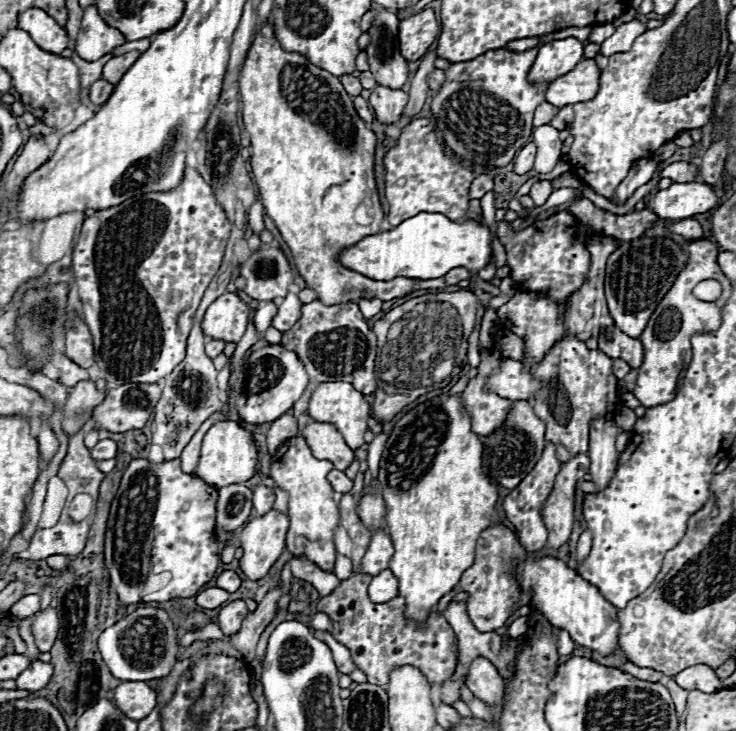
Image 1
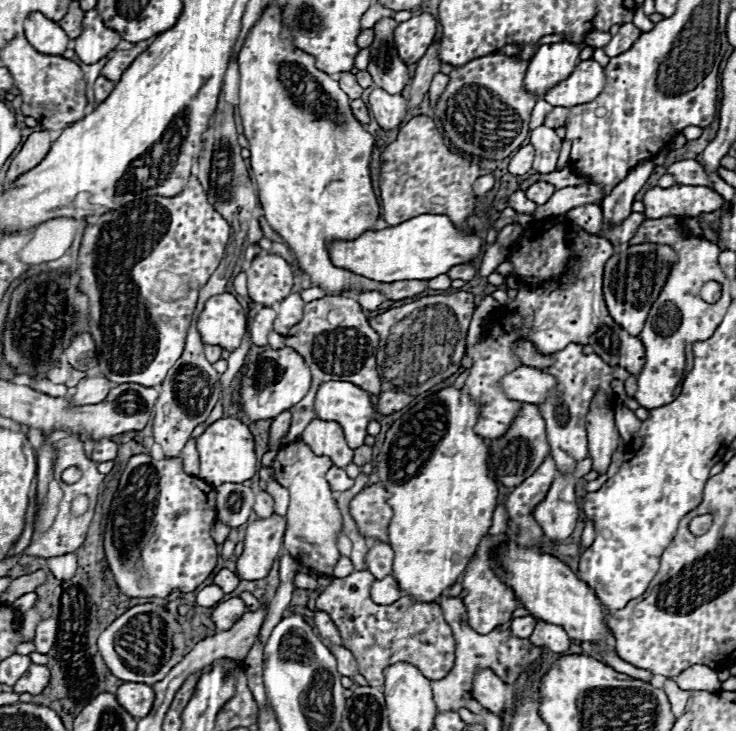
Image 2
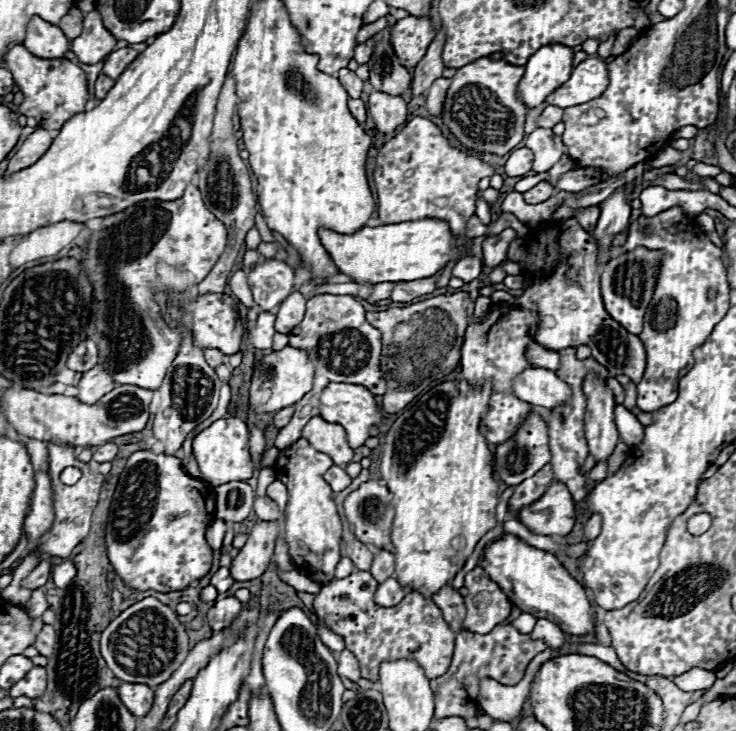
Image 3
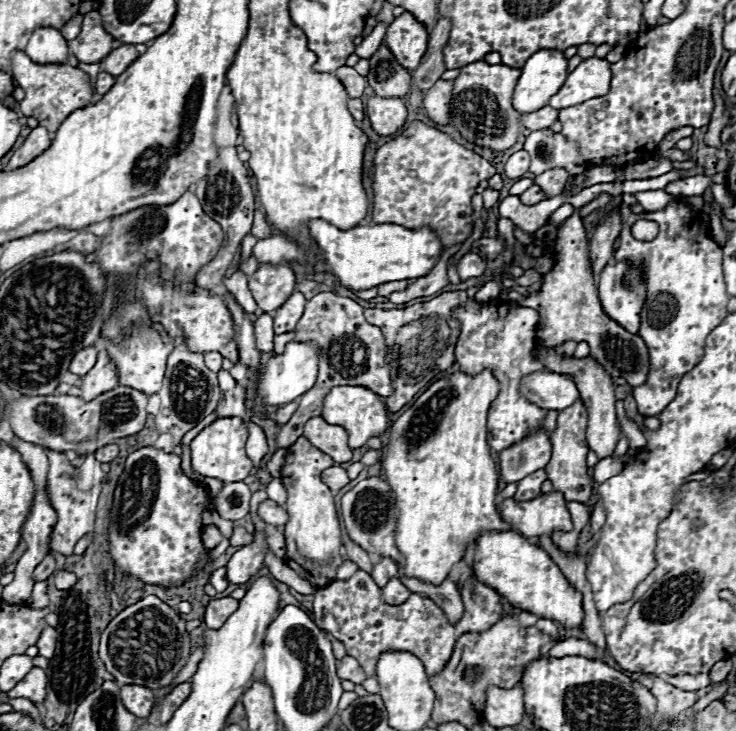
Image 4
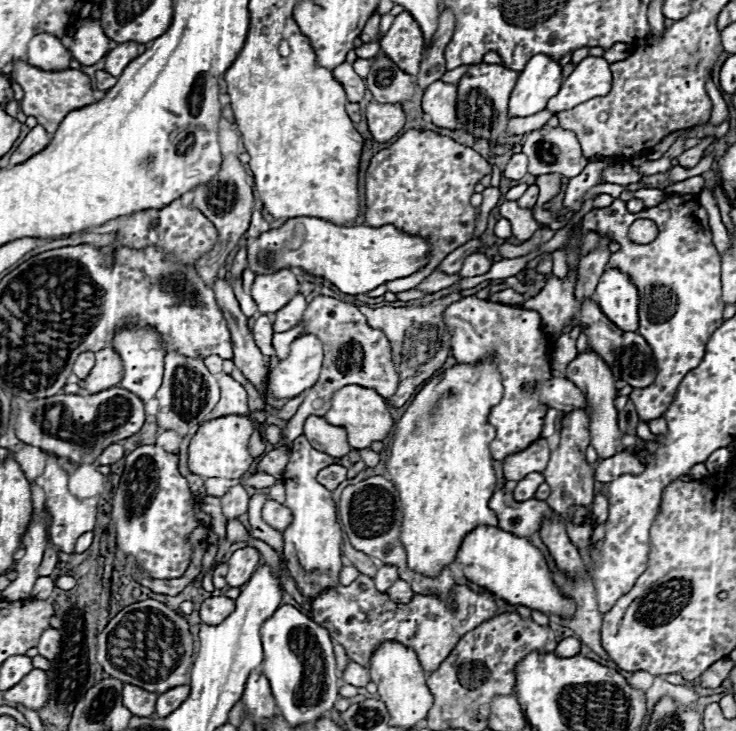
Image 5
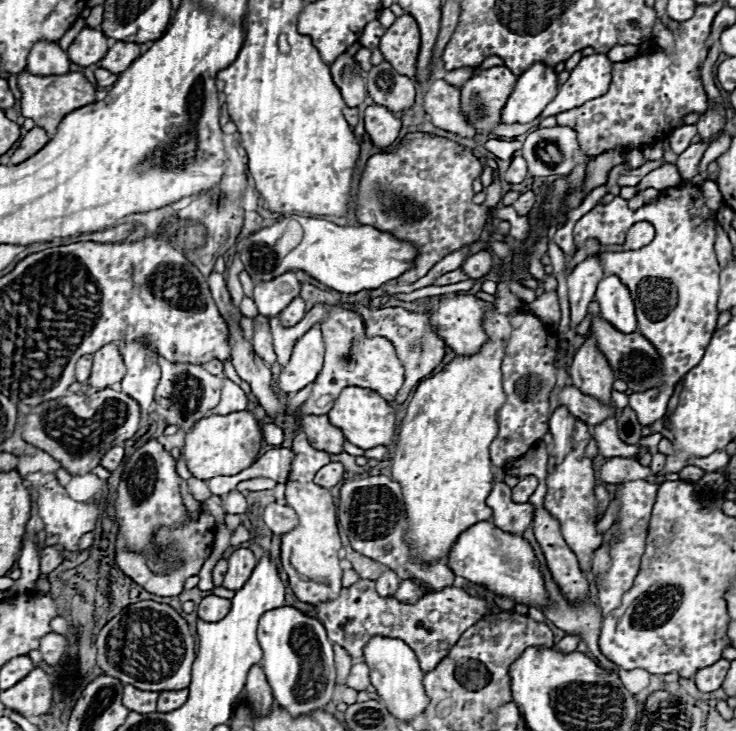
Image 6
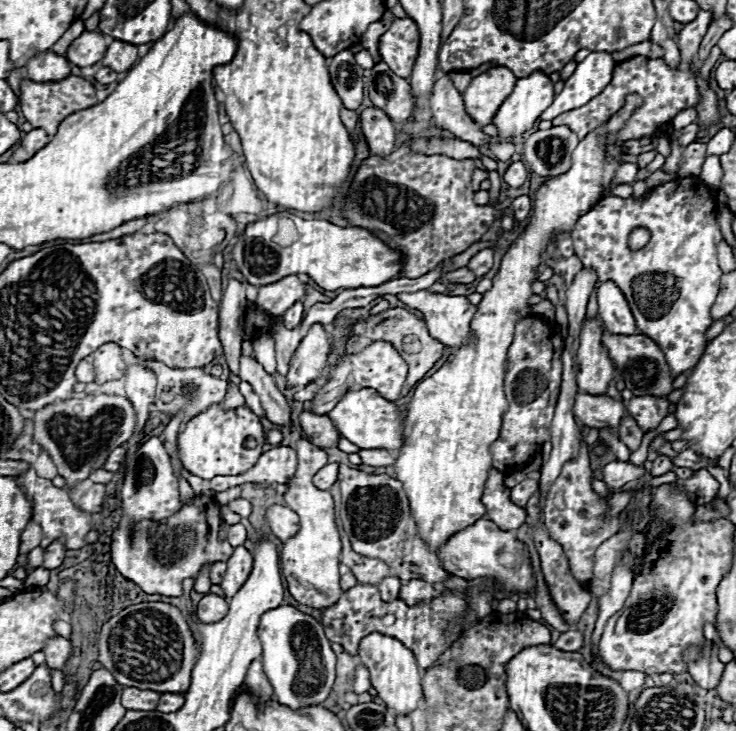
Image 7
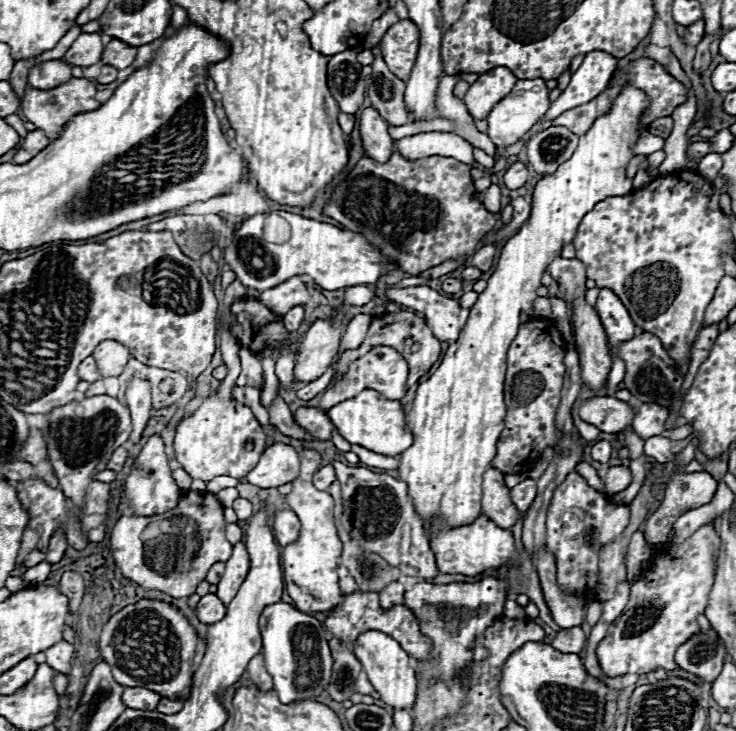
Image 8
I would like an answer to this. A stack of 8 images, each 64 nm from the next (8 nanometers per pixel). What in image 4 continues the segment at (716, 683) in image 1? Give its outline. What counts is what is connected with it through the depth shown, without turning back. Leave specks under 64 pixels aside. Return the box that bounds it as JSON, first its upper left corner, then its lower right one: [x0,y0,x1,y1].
[668,674,710,690]

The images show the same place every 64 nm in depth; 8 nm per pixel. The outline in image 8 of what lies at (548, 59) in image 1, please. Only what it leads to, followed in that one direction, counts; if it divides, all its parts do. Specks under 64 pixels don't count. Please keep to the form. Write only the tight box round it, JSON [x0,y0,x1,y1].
[484,78,550,148]

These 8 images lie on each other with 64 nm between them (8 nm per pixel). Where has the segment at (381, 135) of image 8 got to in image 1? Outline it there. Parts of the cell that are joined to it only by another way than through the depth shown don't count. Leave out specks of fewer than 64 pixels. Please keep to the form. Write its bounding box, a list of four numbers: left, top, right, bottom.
[370,86,408,124]

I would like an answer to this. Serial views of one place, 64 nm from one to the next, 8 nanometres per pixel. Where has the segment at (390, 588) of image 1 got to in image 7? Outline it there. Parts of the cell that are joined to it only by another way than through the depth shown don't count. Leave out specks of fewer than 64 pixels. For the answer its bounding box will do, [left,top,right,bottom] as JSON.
[400,580,444,606]

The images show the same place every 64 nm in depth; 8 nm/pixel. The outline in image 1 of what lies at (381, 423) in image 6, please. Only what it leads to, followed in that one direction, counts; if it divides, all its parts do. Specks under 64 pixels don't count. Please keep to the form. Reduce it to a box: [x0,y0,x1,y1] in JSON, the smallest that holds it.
[308,382,372,450]

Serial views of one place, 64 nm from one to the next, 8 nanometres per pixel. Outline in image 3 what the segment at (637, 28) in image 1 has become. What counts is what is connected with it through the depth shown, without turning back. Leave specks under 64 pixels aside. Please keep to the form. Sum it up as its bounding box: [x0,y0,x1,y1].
[612,28,638,54]

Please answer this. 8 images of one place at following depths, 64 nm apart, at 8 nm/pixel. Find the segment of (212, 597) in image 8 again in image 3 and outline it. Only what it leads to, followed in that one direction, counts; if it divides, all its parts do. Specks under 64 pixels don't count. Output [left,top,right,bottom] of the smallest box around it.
[208,596,242,632]

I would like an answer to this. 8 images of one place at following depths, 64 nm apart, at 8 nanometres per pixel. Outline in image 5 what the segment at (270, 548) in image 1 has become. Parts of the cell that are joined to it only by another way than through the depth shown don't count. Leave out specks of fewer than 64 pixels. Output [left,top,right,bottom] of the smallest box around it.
[226,548,260,588]

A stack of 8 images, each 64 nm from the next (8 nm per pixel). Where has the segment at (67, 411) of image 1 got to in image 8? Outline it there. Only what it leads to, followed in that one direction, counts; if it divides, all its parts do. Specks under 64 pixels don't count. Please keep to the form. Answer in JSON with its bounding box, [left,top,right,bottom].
[92,340,128,376]

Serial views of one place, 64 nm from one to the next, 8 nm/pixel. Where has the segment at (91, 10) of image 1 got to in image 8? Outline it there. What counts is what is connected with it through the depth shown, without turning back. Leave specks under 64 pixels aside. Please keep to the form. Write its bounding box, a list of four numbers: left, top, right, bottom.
[64,34,102,66]

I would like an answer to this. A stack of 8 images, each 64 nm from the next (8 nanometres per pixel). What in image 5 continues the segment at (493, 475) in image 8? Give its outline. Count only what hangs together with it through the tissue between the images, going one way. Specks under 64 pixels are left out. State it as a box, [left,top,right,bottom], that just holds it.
[488,488,558,538]

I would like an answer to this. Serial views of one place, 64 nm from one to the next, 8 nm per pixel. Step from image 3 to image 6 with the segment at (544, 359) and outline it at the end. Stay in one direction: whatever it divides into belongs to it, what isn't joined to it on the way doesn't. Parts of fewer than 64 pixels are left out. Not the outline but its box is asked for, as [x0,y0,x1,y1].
[570,332,640,458]

